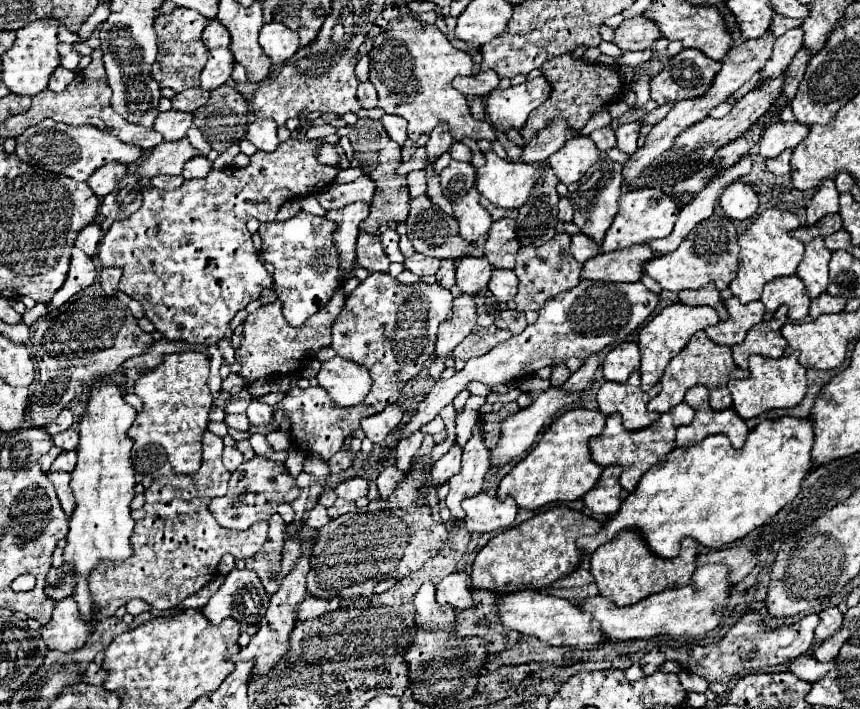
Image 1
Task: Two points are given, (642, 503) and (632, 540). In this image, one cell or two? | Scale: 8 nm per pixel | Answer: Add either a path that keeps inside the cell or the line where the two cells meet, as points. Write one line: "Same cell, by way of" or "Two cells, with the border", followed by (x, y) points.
Two cells, with the border (594, 551), (601, 544), (605, 545), (612, 539), (615, 539), (620, 531), (636, 528), (644, 536), (648, 547), (658, 557), (667, 559)

